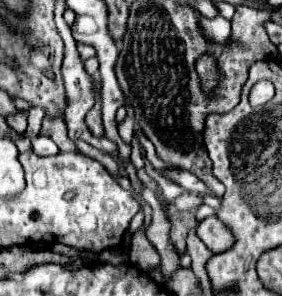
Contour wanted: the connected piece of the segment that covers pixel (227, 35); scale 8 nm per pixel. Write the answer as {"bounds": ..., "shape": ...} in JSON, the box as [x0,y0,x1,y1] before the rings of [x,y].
{"bounds":[199,16,231,44],"shape":[[[199,16],[199,28],[203,30],[203,36],[209,42],[231,44],[231,22],[229,20],[225,20],[221,16],[215,16],[215,18]]]}

